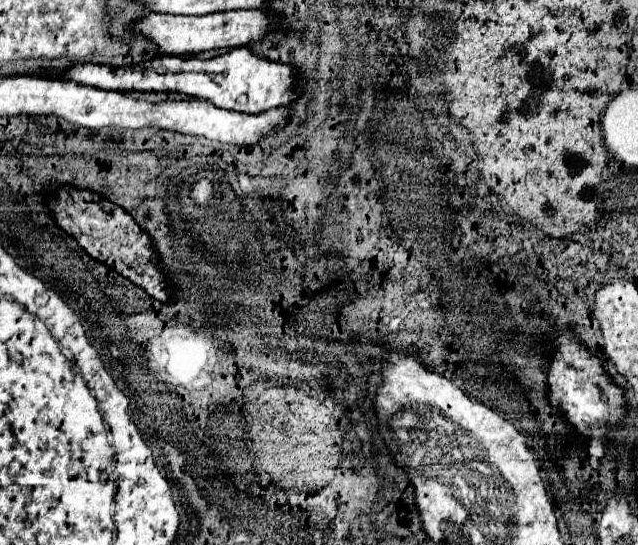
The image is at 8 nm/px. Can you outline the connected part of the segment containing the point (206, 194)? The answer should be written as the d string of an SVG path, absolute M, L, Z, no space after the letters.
M202 178L200 182L194 184L192 198L196 200L196 204L206 204L212 198L212 184L210 184L208 178Z

